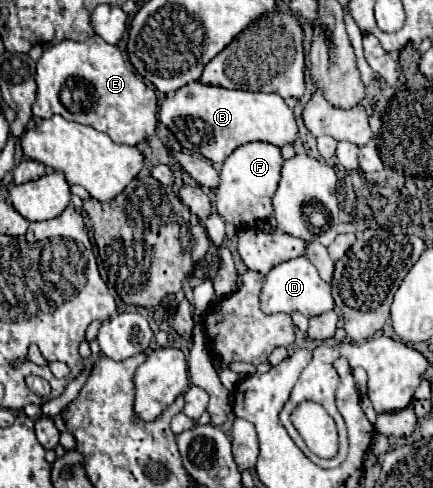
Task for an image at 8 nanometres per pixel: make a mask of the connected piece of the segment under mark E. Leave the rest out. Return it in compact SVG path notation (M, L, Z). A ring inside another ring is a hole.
M90 37L84 43L60 41L42 53L36 63L36 103L32 105L32 115L38 119L48 119L50 115L62 115L68 121L76 121L106 133L114 143L136 147L150 141L156 129L156 93L142 81L142 77L132 69L130 61L124 59L118 47L104 43L100 37ZM68 79L80 79L82 87L90 93L88 107L82 101L74 101L70 107L60 99L60 93Z

